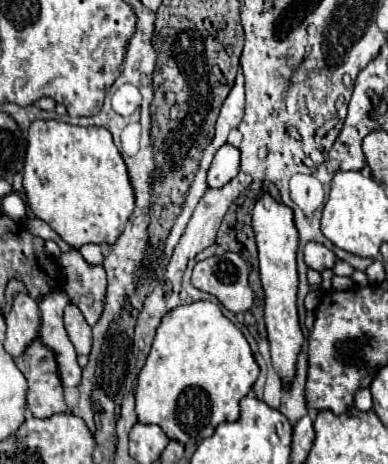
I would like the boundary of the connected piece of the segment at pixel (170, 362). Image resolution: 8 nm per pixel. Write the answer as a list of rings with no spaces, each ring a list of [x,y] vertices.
[[[198,300],[192,304],[182,304],[170,314],[166,314],[156,330],[152,348],[148,352],[146,364],[138,374],[136,386],[136,414],[142,424],[156,424],[162,432],[180,444],[190,440],[200,442],[214,434],[216,426],[222,422],[234,422],[240,418],[238,402],[252,390],[258,378],[258,364],[252,350],[242,336],[242,332],[222,314],[220,306],[212,300]]]

